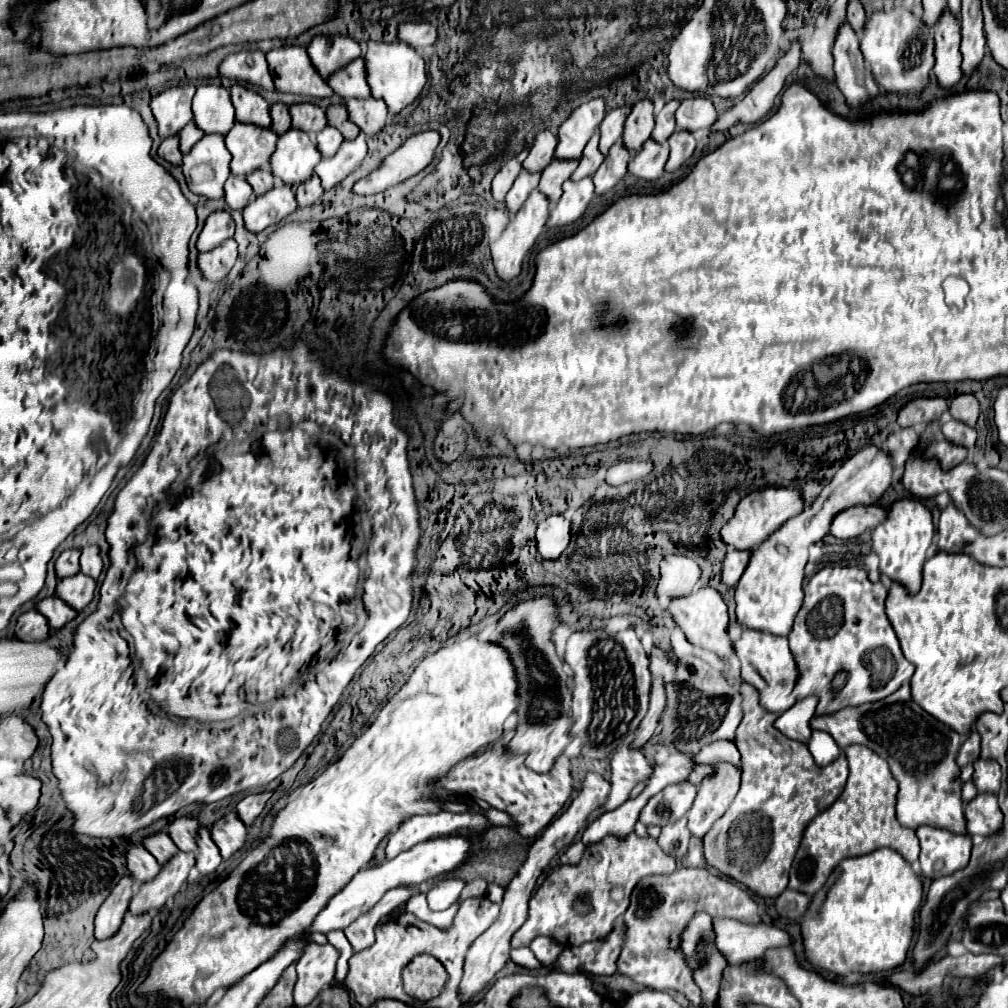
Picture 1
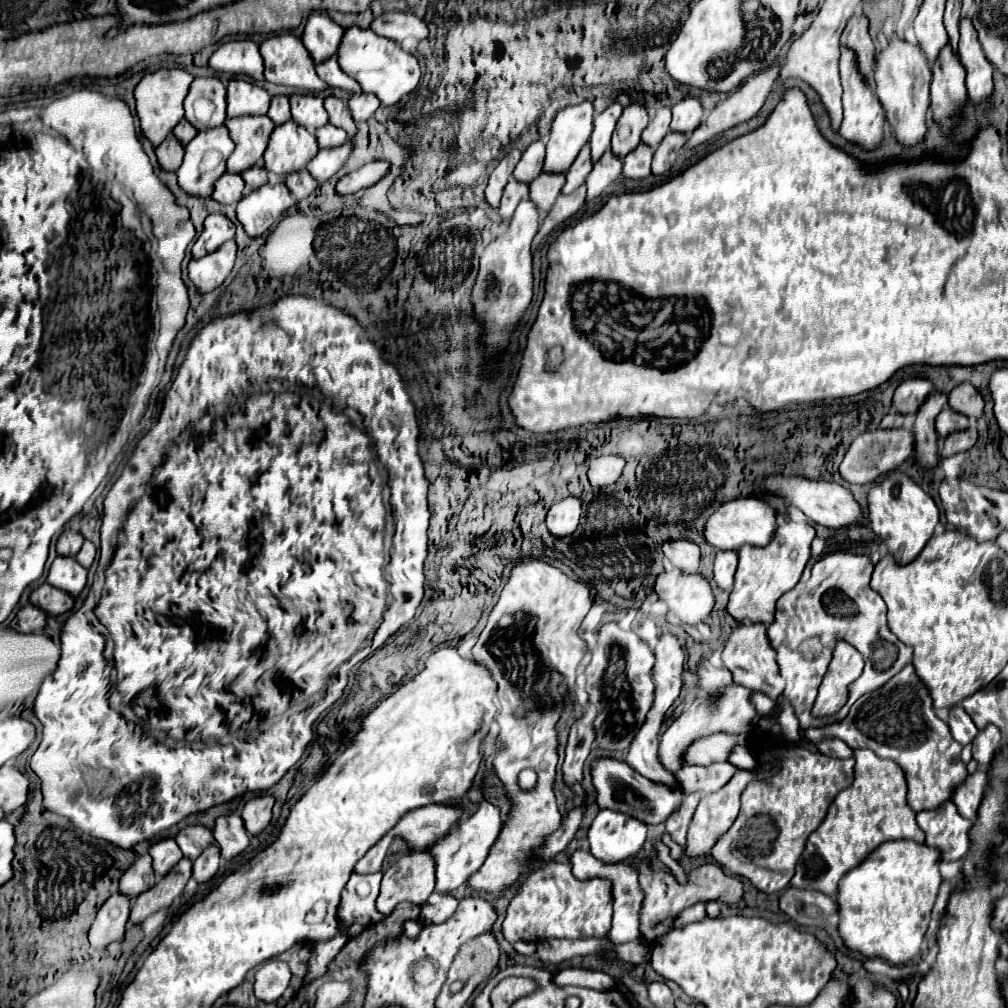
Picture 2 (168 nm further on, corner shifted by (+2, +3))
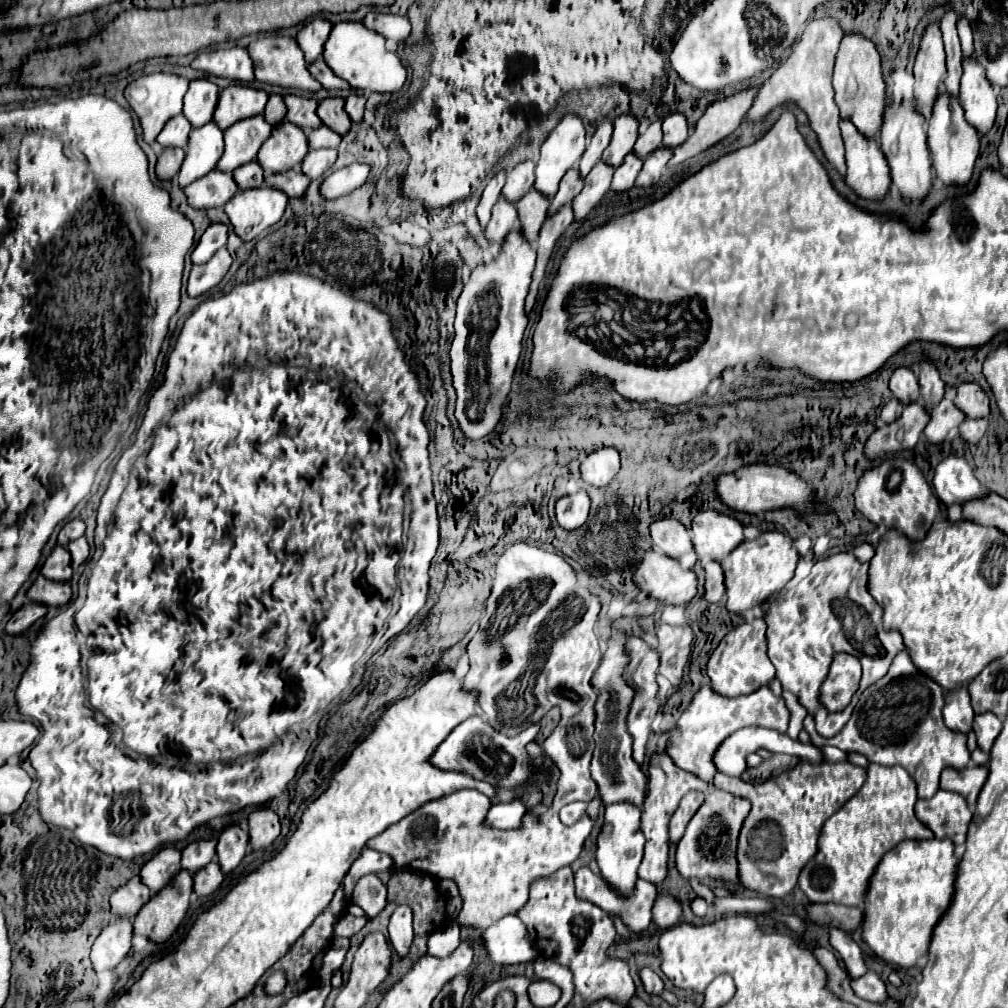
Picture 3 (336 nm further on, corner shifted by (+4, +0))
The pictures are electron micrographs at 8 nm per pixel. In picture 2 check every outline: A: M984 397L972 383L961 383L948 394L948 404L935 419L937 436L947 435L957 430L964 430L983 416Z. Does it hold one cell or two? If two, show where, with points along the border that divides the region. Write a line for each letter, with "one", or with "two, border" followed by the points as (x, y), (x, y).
A: two, border (947, 406), (961, 412), (969, 420)

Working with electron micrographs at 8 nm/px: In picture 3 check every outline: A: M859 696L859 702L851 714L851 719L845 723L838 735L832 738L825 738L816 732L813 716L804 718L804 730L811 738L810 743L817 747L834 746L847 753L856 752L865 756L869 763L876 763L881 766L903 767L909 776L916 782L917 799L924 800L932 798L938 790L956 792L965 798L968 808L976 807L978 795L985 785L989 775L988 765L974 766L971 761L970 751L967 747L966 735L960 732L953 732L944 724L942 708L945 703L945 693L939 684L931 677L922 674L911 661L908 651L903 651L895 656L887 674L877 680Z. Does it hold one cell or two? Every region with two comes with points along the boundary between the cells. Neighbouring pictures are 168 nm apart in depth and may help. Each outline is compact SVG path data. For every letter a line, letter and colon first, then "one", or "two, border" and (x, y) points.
A: two, border (971, 763), (960, 769), (947, 767), (939, 777), (940, 788)

